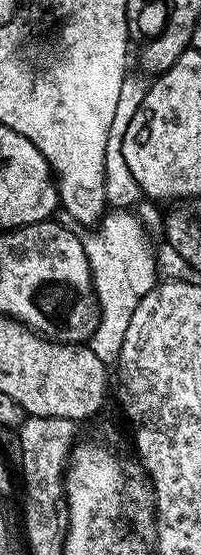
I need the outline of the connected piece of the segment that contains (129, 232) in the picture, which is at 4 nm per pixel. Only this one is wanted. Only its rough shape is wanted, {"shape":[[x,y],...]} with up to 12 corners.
{"shape":[[127,209],[80,236],[100,308],[87,346],[118,364],[157,285],[150,234]]}

